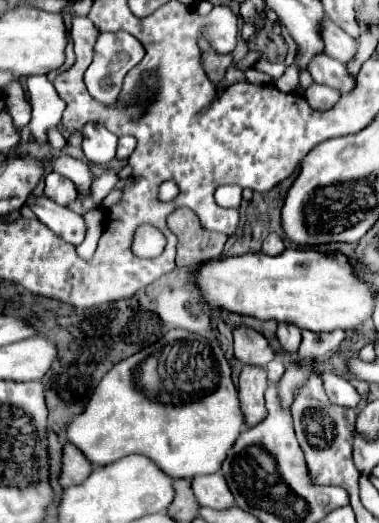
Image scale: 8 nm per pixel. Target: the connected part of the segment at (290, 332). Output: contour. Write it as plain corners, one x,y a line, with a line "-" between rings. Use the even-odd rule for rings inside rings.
278,323
278,331
276,331
276,335
278,335
280,345
282,345
286,351
290,351
290,353
298,351
300,329
298,329
296,325
290,325
290,323

